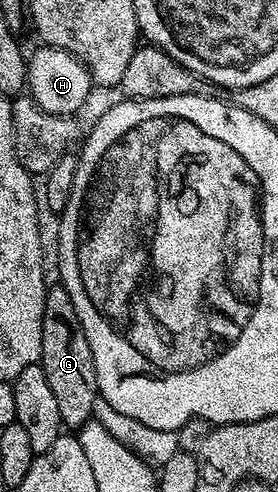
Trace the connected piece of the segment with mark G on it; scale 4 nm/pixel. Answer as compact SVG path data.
M61 283L52 284L45 295L39 361L45 371L45 379L49 379L49 387L57 398L57 408L61 411L64 426L71 431L80 430L95 416L95 403L100 400L99 384L93 367L93 351L89 351L89 339L85 339L73 299Z

